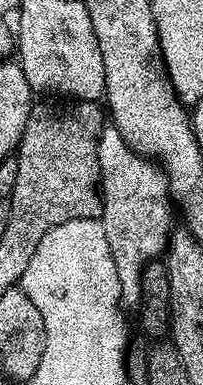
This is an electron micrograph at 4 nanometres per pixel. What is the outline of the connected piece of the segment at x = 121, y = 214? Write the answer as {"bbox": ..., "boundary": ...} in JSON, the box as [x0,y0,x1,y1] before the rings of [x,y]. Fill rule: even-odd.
{"bbox":[98,126,174,308],"boundary":[[[105,126],[100,133],[98,141],[98,157],[100,158],[100,224],[102,229],[106,229],[106,241],[110,241],[110,253],[114,257],[114,269],[118,269],[118,285],[120,286],[120,302],[125,308],[139,308],[140,294],[142,293],[142,273],[146,269],[148,263],[155,263],[168,250],[168,239],[171,237],[174,224],[172,224],[172,211],[174,215],[174,207],[170,202],[170,192],[168,190],[168,176],[164,174],[164,168],[157,165],[151,158],[141,155],[139,152],[129,145],[122,137],[122,133],[118,133],[118,129],[114,126]]]}

